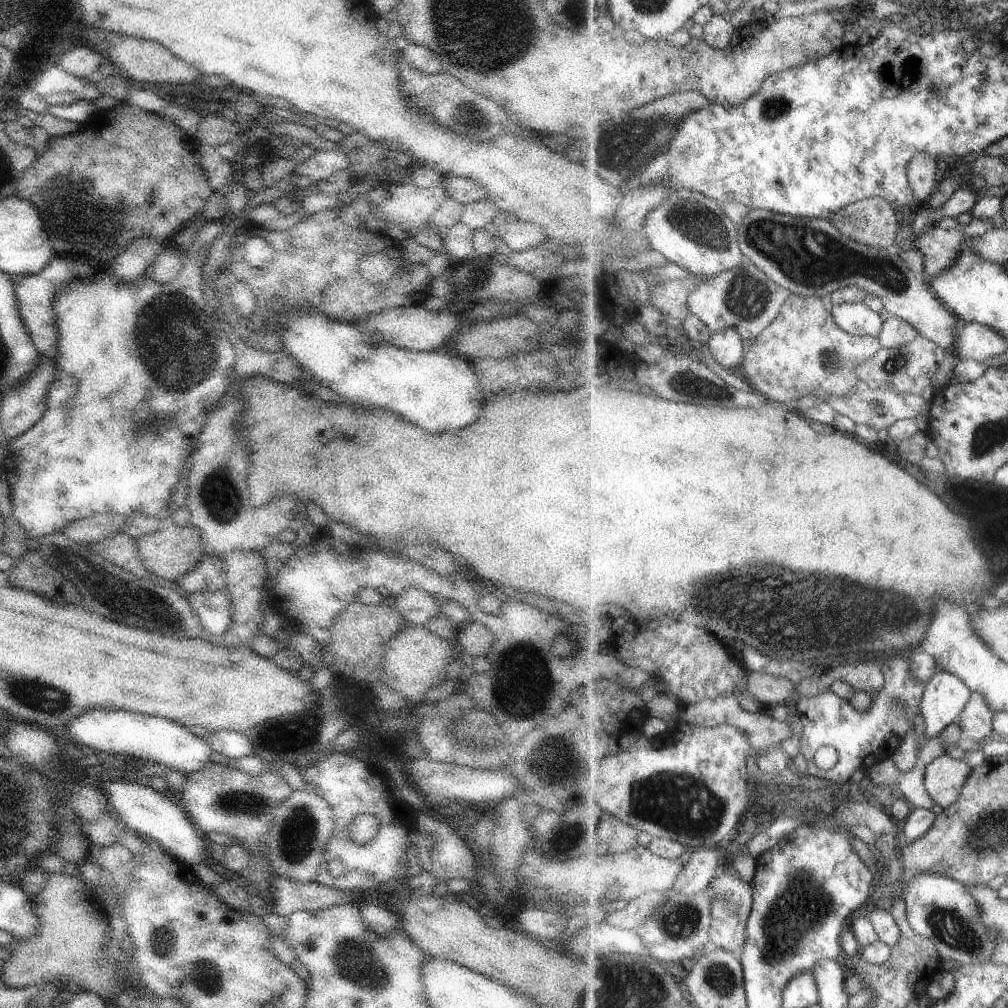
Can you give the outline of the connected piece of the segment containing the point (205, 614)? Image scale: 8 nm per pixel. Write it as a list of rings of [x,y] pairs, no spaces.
[[[196,591],[184,594],[203,628],[214,637],[221,637],[231,622],[232,606],[225,591]]]

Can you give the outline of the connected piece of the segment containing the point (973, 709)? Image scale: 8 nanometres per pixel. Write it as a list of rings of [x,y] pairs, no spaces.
[[[974,692],[958,720],[964,741],[986,743],[993,738],[993,712],[994,709],[986,698],[981,693]]]

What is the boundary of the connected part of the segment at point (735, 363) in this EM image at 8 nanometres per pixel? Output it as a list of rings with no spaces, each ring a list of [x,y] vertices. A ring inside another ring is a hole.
[[[734,328],[713,333],[706,346],[707,353],[722,367],[736,373],[746,354],[743,339]]]

